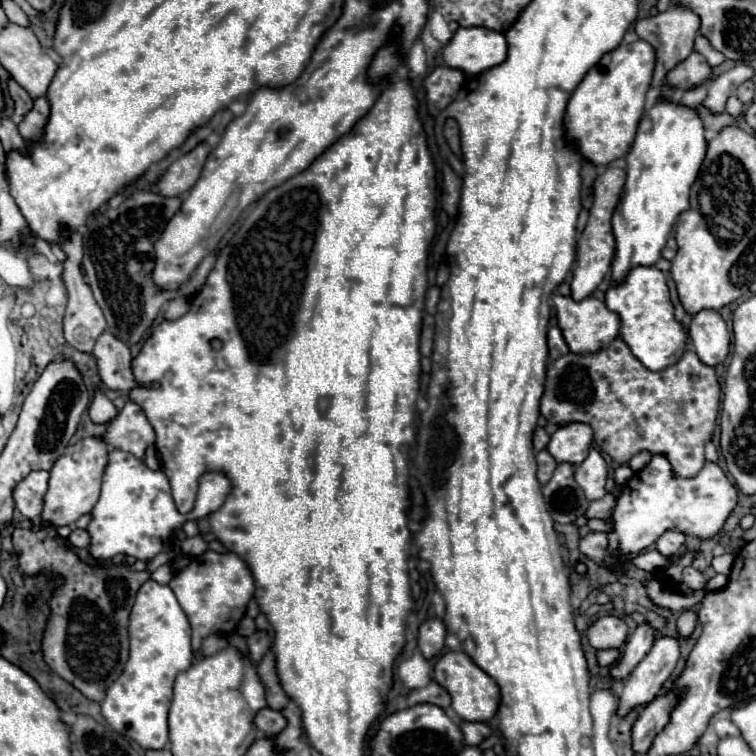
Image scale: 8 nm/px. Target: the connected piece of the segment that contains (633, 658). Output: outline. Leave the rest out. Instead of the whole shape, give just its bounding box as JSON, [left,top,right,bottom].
[611,625,653,679]

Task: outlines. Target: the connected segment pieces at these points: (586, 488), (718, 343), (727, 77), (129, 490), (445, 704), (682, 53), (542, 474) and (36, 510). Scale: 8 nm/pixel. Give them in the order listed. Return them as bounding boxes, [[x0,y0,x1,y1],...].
[[575,449,607,499],[689,309,731,367],[703,63,755,113],[87,449,231,561],[407,681,451,709],[635,5,699,99],[537,449,557,485],[13,471,49,521]]

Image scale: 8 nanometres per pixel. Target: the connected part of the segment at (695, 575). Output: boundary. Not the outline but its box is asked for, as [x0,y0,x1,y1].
[682,567,707,590]

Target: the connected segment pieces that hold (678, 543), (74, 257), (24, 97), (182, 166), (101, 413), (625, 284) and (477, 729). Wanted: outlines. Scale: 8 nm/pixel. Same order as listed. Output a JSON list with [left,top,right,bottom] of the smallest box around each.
[[657,531,687,557],[61,231,107,353],[7,79,31,115],[157,143,209,197],[89,389,117,423],[605,267,685,371],[461,723,491,745]]

